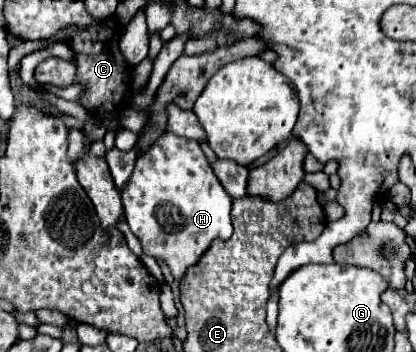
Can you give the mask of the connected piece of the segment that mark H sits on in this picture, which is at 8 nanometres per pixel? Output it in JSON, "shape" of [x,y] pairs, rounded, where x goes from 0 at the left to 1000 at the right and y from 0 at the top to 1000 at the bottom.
{"shape":[[[397,378],[392,389],[382,389],[373,412],[358,412],[358,423],[349,423],[329,446],[325,491],[315,491],[315,514],[305,514],[305,537],[291,537],[291,565],[300,588],[300,628],[310,634],[320,668],[339,685],[344,713],[373,736],[397,741],[397,753],[411,764],[421,793],[435,793],[450,759],[474,747],[474,736],[507,696],[512,679],[550,679],[560,662],[555,611],[550,611],[555,560],[517,503],[478,406],[445,389],[425,389],[416,378]]]}

